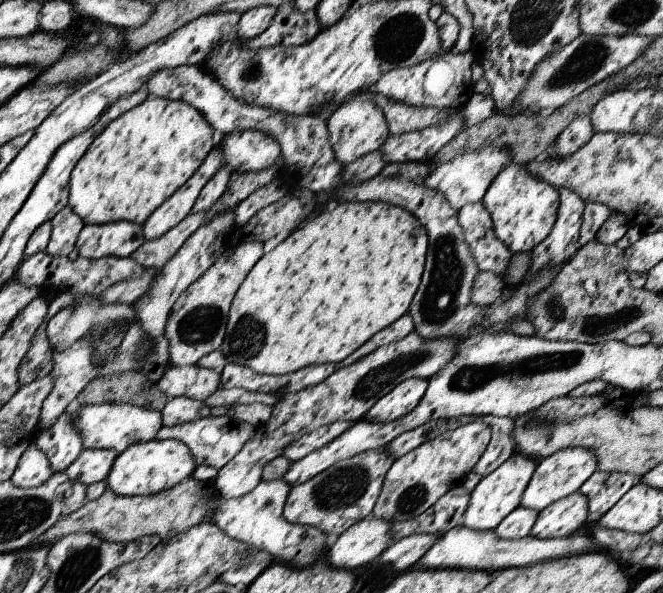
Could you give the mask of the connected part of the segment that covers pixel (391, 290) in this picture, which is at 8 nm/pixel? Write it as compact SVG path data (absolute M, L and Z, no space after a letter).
M344 201L334 203L328 210L306 220L301 226L293 230L288 237L278 244L272 251L256 262L250 270L240 288L233 298L228 322L225 330L224 342L220 346L221 353L228 363L236 363L260 374L285 375L301 368L312 365L342 362L358 350L362 344L370 340L374 334L396 322L403 314L408 312L410 303L416 294L425 269L426 255L429 245L429 236L425 226L404 207L394 206L387 202L358 202Z

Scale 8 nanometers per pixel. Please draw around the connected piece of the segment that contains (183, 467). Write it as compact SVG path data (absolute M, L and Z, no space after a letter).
M174 439L138 441L121 452L106 478L108 488L123 497L150 496L170 490L173 486L190 478L197 464L188 446Z

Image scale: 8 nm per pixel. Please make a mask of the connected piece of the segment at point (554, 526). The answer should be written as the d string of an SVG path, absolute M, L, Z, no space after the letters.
M580 490L573 492L541 510L530 535L557 539L585 532L590 518L588 507L586 494Z

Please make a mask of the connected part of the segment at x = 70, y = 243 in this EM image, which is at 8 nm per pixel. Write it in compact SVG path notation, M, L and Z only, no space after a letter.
M66 206L54 216L50 224L53 229L45 251L50 256L67 257L74 250L85 222L69 206Z

